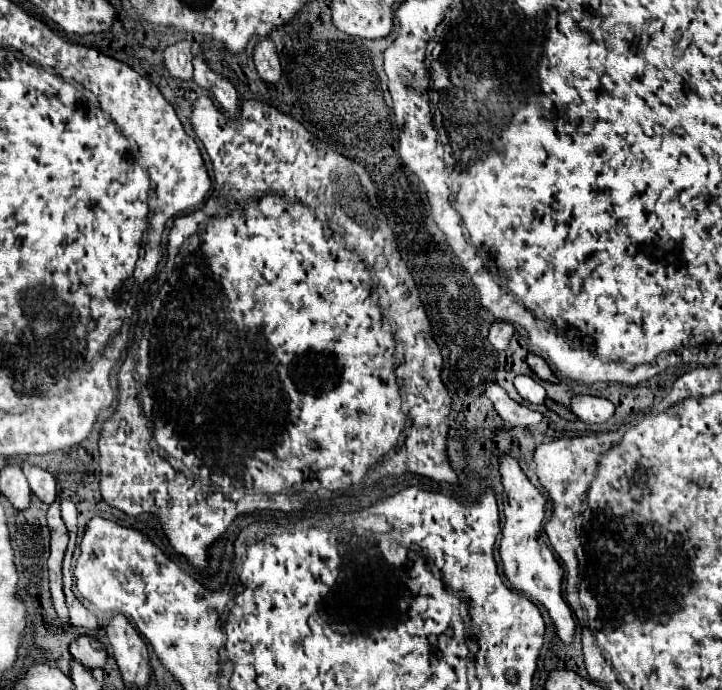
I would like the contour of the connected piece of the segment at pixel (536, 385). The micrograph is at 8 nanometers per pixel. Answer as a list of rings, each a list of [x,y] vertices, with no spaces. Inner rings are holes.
[[[517,375],[517,377],[513,379],[513,383],[515,383],[515,387],[517,387],[517,391],[519,391],[519,395],[521,395],[523,399],[527,399],[527,401],[531,401],[531,403],[535,403],[535,405],[539,405],[539,403],[545,401],[545,389],[543,389],[541,383],[535,381],[533,377]]]

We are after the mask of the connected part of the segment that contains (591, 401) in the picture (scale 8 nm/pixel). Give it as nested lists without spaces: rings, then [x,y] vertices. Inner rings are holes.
[[[575,395],[571,399],[571,411],[585,423],[605,423],[615,413],[615,405],[603,397]]]

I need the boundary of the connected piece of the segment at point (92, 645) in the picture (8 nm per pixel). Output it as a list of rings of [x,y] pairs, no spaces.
[[[89,635],[75,637],[69,645],[69,651],[77,661],[81,661],[87,667],[101,667],[101,669],[105,667],[107,653],[103,643],[95,637],[89,637]]]

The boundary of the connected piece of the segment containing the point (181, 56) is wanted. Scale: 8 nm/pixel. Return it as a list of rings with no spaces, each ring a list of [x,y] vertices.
[[[185,39],[173,43],[165,49],[165,67],[177,79],[191,79],[193,77],[191,59],[193,59],[191,43]]]

